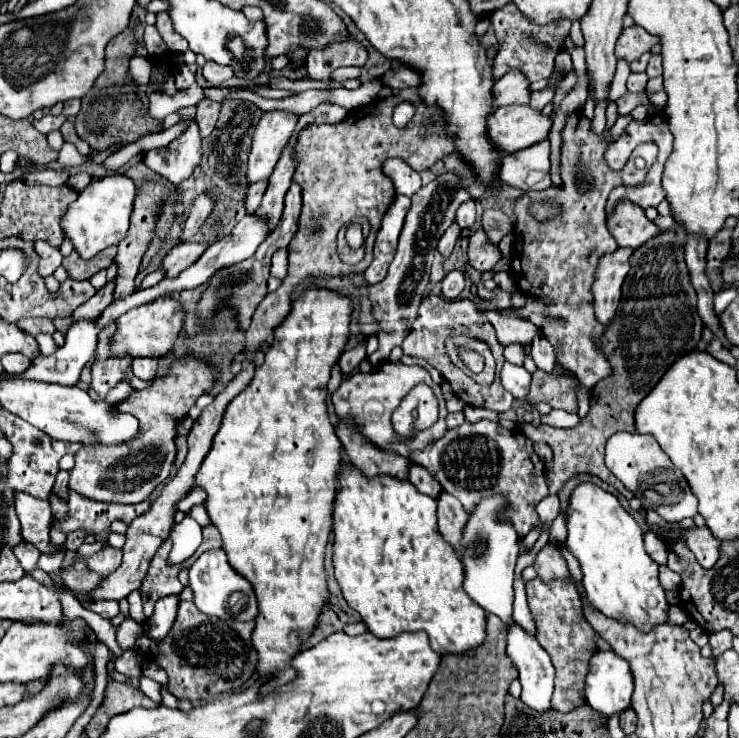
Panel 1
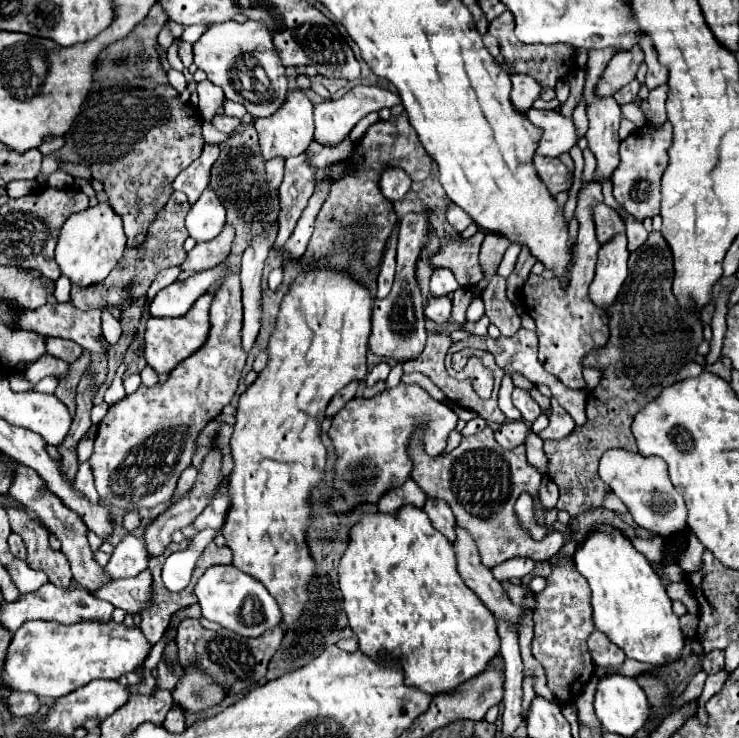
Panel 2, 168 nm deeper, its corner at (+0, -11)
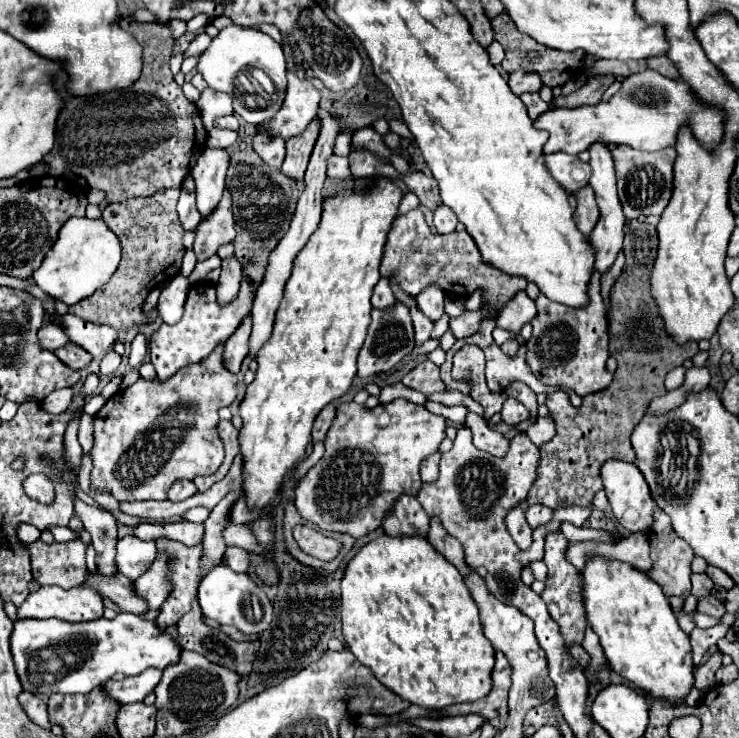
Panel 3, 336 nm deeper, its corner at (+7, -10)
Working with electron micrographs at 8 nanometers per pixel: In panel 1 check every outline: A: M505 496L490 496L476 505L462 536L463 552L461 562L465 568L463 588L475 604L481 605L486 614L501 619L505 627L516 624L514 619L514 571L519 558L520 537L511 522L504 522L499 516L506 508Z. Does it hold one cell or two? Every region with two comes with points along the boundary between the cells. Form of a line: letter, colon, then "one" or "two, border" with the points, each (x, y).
A: one

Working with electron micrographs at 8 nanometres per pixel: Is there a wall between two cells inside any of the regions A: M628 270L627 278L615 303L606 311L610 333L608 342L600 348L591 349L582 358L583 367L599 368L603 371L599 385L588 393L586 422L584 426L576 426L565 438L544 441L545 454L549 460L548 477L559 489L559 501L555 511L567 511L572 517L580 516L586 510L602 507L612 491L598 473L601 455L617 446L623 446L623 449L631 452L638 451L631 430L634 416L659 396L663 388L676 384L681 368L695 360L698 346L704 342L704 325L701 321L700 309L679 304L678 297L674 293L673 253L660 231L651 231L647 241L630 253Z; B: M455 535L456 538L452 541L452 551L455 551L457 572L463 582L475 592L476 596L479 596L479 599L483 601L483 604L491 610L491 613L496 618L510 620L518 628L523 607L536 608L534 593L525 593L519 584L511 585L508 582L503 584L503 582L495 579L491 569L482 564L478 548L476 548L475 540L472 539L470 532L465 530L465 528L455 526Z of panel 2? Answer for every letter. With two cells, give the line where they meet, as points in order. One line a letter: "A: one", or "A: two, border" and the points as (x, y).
A: one
B: two, border (503, 584), (503, 589), (509, 596), (509, 599), (522, 607)

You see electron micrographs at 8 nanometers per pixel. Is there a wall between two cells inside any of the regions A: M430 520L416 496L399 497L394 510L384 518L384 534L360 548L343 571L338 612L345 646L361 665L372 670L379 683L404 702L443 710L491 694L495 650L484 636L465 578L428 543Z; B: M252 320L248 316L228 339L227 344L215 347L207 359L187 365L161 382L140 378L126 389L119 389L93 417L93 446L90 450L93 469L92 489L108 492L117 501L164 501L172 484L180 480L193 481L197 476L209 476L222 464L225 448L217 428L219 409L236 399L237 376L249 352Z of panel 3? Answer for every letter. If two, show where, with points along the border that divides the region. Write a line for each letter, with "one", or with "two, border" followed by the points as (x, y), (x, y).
A: two, border (384, 534), (392, 536), (416, 535), (426, 538)
B: two, border (224, 345), (222, 347), (223, 366), (235, 374)

